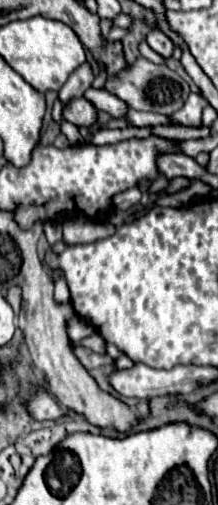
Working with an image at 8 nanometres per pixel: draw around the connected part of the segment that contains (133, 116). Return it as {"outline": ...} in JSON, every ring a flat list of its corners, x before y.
{"outline":[[129,110,127,120,133,126,169,126,171,124,171,116,165,114,157,114,157,112,139,112,139,110]]}

